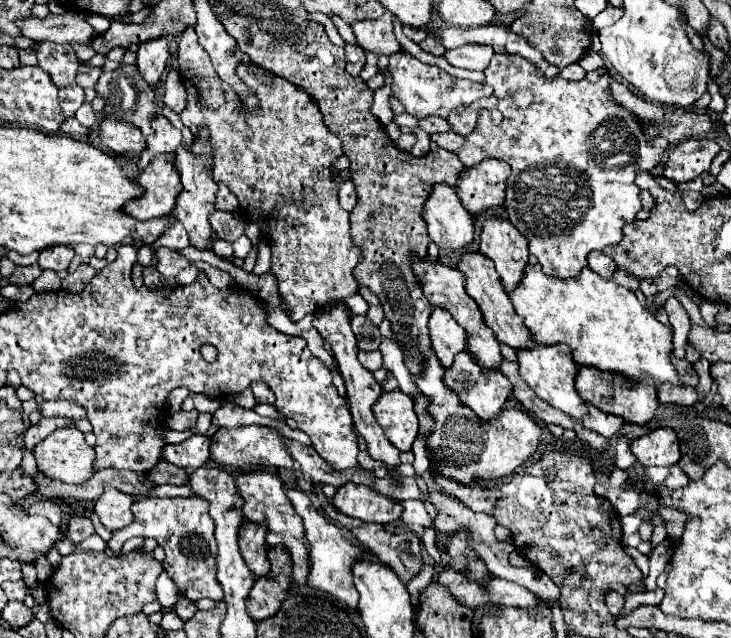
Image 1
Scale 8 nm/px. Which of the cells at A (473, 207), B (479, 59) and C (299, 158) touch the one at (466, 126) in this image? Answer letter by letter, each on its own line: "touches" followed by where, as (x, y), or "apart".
A: apart
B: apart
C: apart

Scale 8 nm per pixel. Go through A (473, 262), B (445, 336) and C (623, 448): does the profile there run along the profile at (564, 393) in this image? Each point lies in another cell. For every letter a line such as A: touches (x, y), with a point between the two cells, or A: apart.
A: touches (526, 347)
B: apart
C: apart

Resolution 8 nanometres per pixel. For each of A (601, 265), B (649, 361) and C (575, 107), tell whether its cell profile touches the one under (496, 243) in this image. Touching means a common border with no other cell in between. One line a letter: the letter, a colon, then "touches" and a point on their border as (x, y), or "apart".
A: apart
B: touches (520, 281)
C: touches (521, 235)

